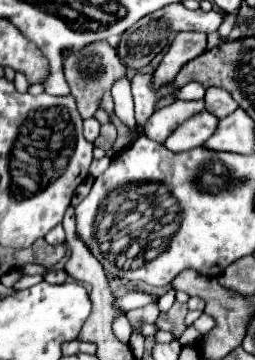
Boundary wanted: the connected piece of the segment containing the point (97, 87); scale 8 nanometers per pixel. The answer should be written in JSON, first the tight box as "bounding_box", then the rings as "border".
{"bounding_box":[64,41,126,119],"border":[[[98,41],[98,43],[86,45],[80,51],[66,53],[64,73],[66,73],[66,81],[70,85],[72,95],[76,97],[80,115],[84,119],[88,119],[88,117],[94,117],[94,113],[100,109],[102,97],[104,97],[104,93],[108,93],[112,89],[114,81],[126,77],[126,67],[120,63],[120,59],[116,55],[116,49],[112,49],[106,41]]]}

